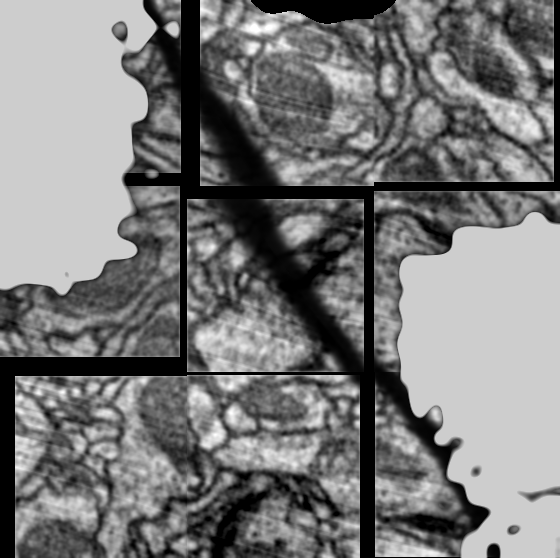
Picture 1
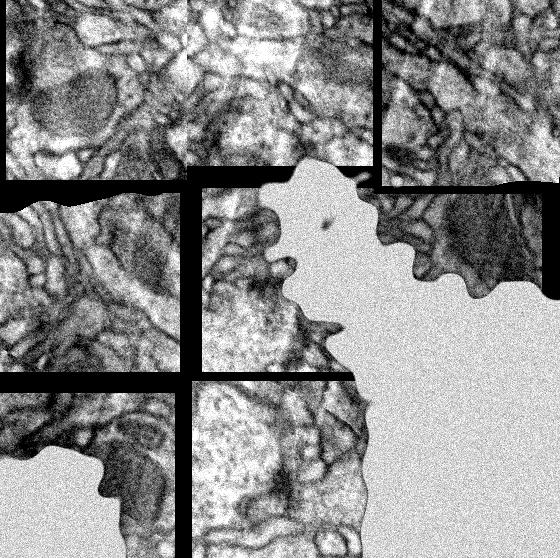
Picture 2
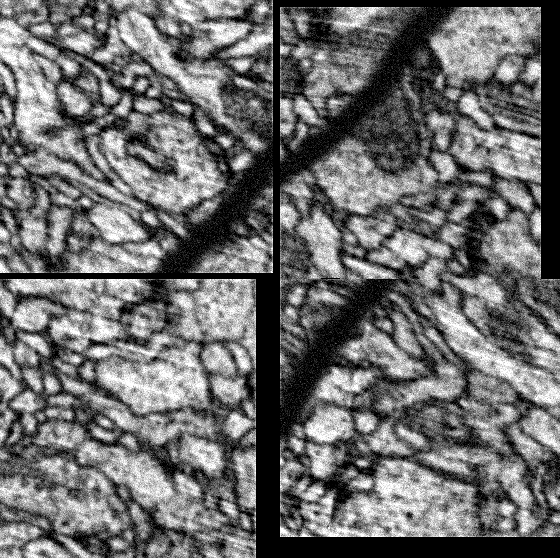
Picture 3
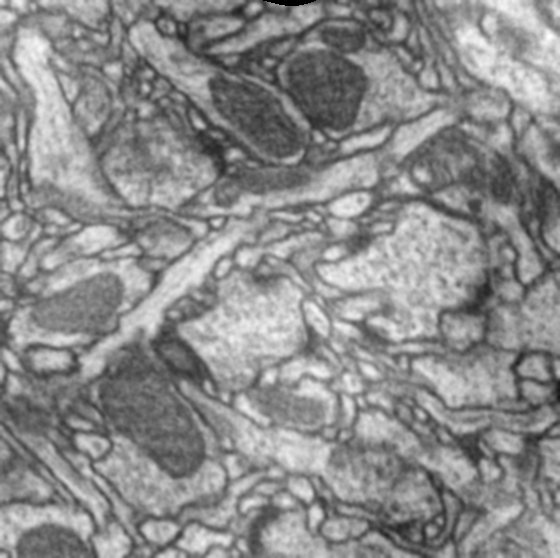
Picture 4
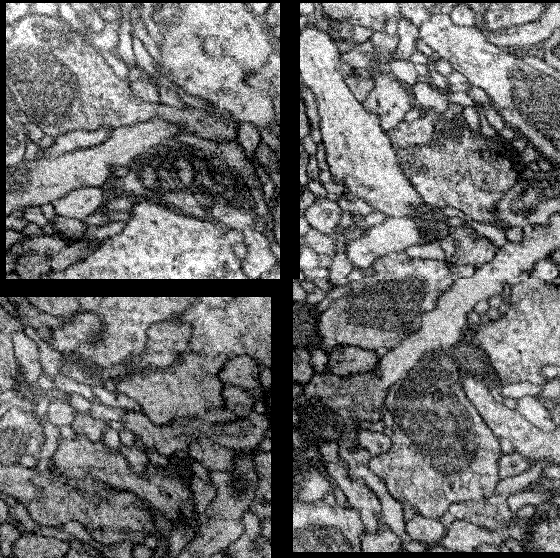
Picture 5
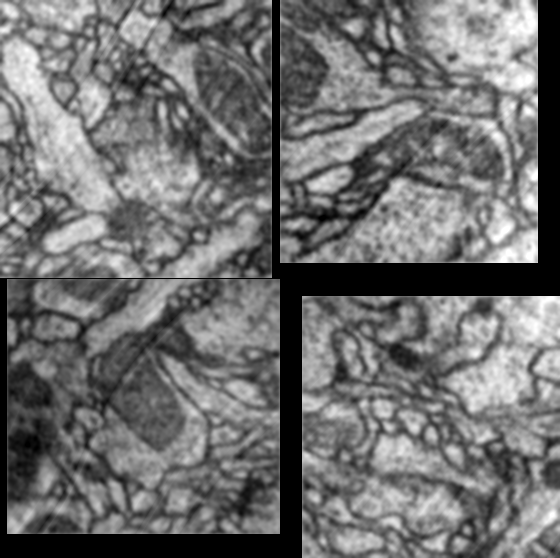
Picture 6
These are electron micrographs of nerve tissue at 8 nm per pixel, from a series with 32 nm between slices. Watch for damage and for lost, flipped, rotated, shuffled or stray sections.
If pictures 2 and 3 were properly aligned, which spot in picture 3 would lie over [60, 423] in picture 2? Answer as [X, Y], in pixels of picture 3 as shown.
[257, 37]

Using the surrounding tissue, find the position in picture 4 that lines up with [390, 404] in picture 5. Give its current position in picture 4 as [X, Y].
[96, 401]

